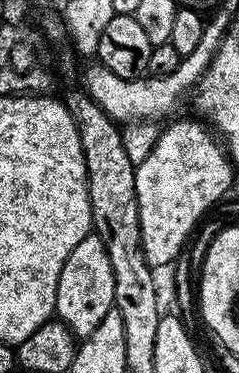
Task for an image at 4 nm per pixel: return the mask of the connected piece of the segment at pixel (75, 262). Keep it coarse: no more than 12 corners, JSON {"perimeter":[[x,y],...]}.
{"perimeter":[[97,235],[60,271],[57,320],[81,339],[113,308],[114,276]]}

